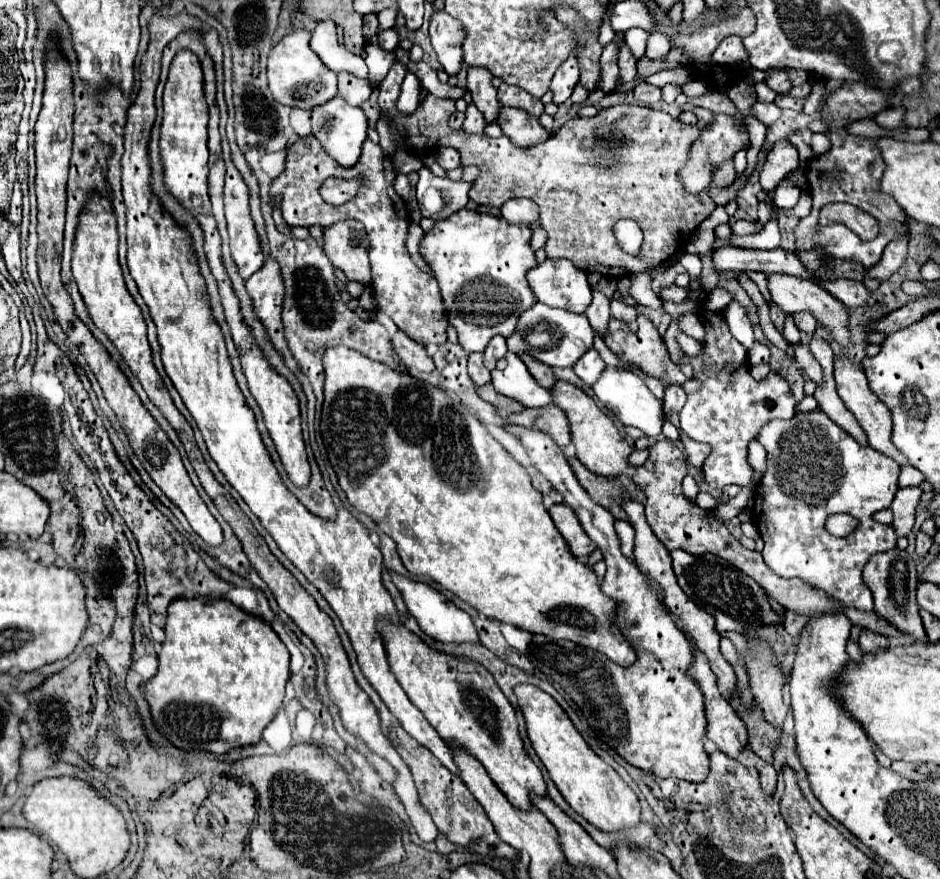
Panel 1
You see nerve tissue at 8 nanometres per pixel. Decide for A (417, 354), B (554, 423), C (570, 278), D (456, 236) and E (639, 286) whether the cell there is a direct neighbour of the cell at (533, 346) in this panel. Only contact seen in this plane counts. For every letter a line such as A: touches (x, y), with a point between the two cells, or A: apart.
A: apart
B: apart
C: touches (560, 308)
D: touches (518, 317)
E: apart

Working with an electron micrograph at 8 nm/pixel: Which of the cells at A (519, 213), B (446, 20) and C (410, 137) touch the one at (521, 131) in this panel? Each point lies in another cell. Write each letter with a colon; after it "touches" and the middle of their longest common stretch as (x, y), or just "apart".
A: apart
B: apart
C: touches (523, 146)

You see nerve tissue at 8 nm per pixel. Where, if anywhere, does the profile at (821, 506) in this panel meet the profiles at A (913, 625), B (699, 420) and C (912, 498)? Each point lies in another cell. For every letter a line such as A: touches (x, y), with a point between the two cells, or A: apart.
A: touches (863, 578)
B: touches (772, 422)
C: touches (893, 497)

